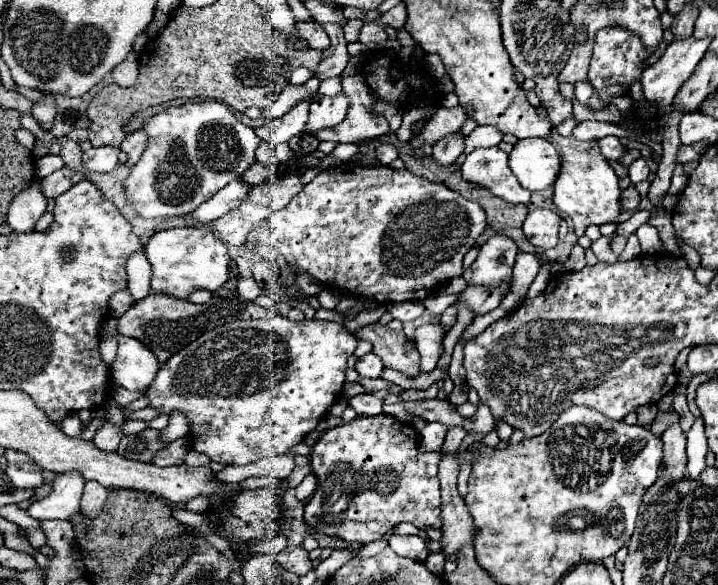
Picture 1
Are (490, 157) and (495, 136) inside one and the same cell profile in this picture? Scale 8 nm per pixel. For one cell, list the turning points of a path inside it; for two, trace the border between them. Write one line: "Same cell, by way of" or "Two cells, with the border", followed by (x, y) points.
Two cells, with the border (459, 168), (462, 167), (462, 164), (465, 162), (466, 156), (470, 154), (470, 152), (473, 152), (476, 148), (499, 146)

